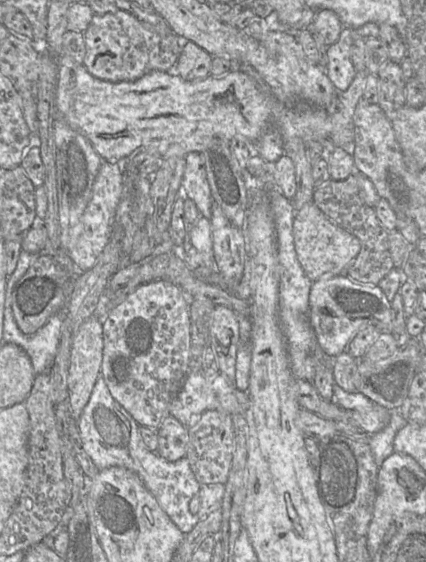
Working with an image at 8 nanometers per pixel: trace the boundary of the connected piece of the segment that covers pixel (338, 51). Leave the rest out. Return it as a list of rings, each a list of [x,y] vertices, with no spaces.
[[[366,23],[359,28],[343,27],[338,41],[327,49],[328,64],[325,73],[337,92],[346,91],[356,70],[351,61],[351,47],[356,39],[378,38],[379,25]]]

